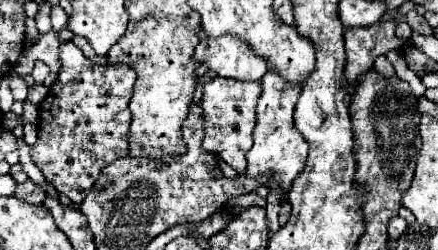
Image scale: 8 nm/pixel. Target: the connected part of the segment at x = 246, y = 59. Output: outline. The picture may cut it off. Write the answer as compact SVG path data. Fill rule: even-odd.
M231 36L199 42L193 58L215 74L225 74L235 80L261 80L267 72L267 66L263 66L243 42Z

